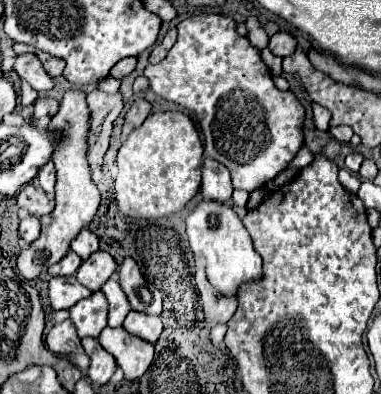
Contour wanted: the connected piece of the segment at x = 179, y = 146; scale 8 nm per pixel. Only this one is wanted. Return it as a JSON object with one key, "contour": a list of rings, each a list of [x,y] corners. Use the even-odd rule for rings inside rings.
{"contour":[[[183,112],[151,114],[121,146],[117,166],[119,174],[115,178],[115,202],[121,214],[131,220],[157,220],[181,212],[197,194],[199,184],[203,200],[227,202],[233,194],[229,170],[211,158],[203,164],[203,144],[199,132],[193,120]]]}

